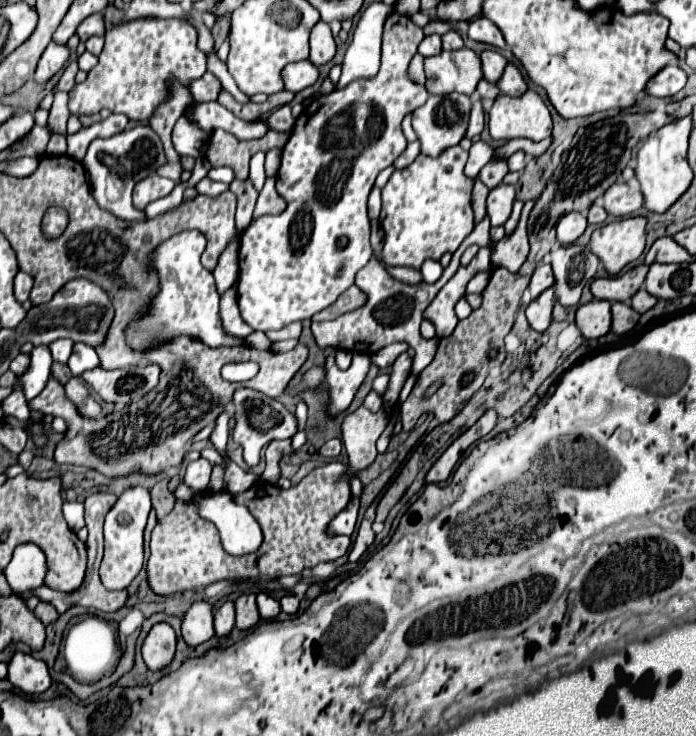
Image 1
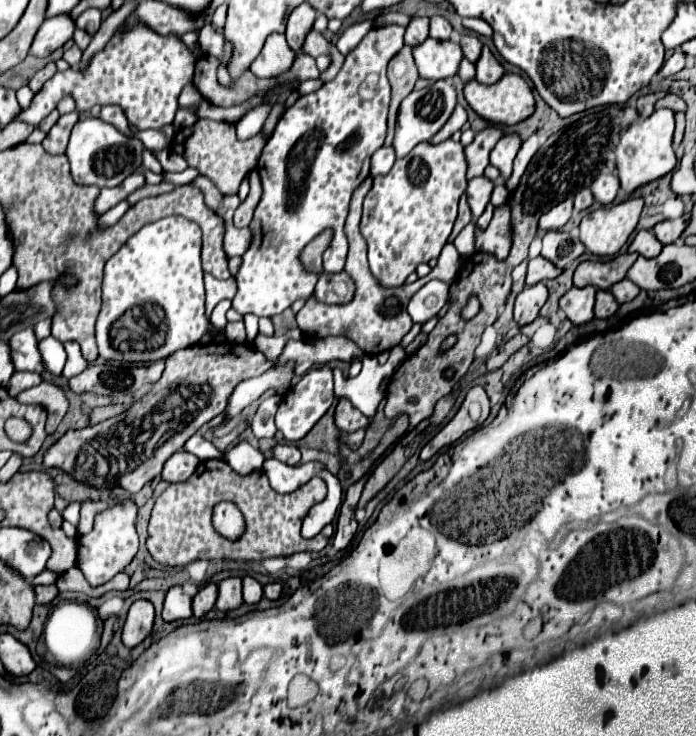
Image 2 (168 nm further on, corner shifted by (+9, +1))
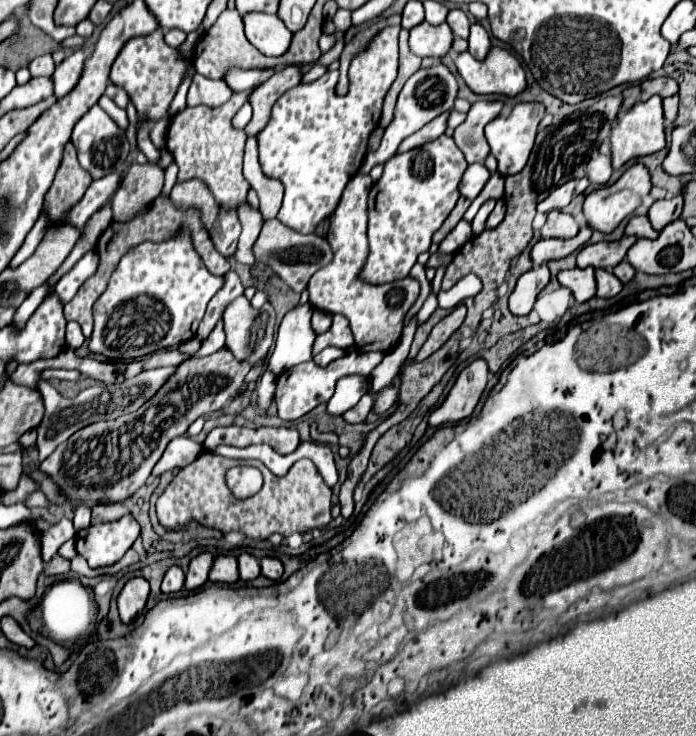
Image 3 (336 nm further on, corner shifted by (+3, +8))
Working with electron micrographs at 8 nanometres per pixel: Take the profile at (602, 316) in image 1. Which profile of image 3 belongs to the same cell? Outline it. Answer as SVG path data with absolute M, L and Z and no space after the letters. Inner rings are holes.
M574 268L574 270L564 270L558 274L558 282L566 286L574 300L578 304L588 302L590 298L596 296L596 280L594 280L594 268Z

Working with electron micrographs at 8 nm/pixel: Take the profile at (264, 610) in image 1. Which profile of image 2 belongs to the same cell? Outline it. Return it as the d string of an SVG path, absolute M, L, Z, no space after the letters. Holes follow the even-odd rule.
M244 577L242 579L242 593L244 593L244 603L254 605L262 599L262 585L254 577Z

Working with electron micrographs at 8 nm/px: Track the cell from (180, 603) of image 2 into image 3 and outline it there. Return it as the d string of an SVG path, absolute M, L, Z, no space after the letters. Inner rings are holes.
M172 566L162 582L162 592L164 594L176 594L184 588L184 572L180 566Z

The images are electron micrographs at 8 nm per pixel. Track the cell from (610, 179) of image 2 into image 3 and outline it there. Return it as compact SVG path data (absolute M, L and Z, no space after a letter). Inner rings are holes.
M594 156L588 164L588 180L592 184L598 186L606 186L610 176L612 176L612 164L610 164L610 156Z

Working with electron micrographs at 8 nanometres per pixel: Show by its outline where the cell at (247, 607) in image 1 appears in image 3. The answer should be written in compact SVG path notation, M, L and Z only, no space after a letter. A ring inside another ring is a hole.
M218 556L214 560L214 566L210 570L210 582L212 584L236 584L240 580L238 576L238 560L234 556Z

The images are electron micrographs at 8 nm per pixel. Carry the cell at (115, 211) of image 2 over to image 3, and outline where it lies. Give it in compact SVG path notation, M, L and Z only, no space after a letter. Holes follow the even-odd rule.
M106 204L102 210L98 210L98 212L86 222L86 226L84 226L84 230L82 230L82 236L80 236L80 240L76 242L74 250L72 250L70 256L64 260L64 264L58 268L58 272L50 278L48 296L50 296L50 292L54 292L56 282L58 282L66 272L72 270L72 266L74 266L80 258L84 258L84 254L88 254L90 250L94 250L94 246L96 246L96 242L98 242L98 236L100 236L110 224L112 224L112 204Z

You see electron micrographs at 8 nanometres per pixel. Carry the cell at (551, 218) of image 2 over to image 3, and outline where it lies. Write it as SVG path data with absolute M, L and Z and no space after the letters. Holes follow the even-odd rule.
M572 178L570 182L566 182L566 184L562 184L560 188L556 188L556 190L554 190L554 192L544 200L544 202L540 202L540 204L538 204L538 212L548 214L548 212L552 212L554 208L558 208L558 210L566 208L566 206L572 202L575 187L576 179Z

